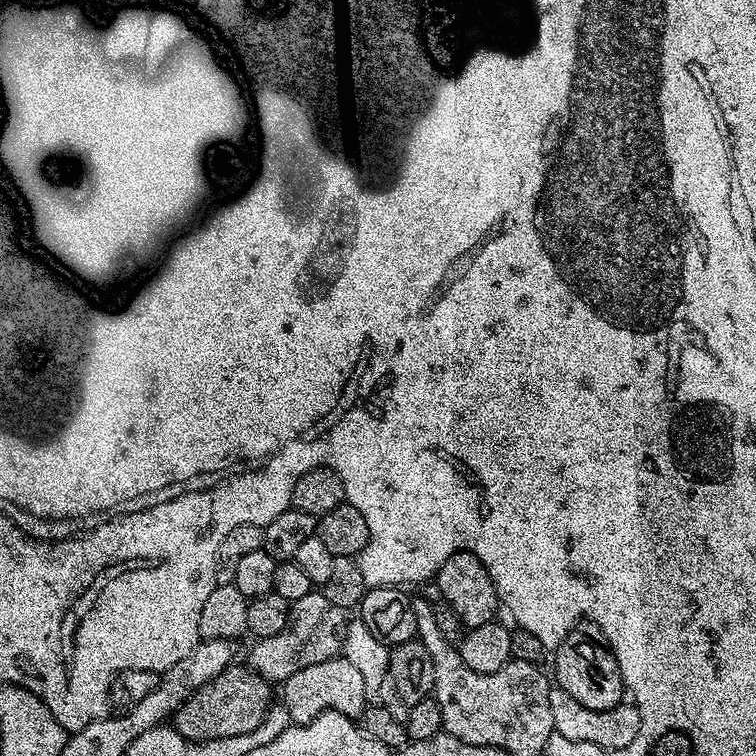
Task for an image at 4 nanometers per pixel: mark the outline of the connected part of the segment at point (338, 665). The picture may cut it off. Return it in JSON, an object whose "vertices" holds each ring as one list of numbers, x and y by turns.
{"vertices":[[343,655,326,662,318,662,314,666,306,666,298,670,298,674,290,674,290,678,282,681,282,688,282,703,290,714,292,724,309,724,323,712,337,712,353,718,364,715,366,697,362,677,358,675,358,669,349,660,345,660]]}

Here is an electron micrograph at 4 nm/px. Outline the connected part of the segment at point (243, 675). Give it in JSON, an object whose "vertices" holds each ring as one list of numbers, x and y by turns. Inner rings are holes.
{"vertices":[[240,662,229,664,226,670,222,670,222,674,218,674,218,678,206,682,206,686,199,688,176,711,174,727,184,740,199,742,201,740,213,740,214,738,230,738,234,734,246,734,250,730,257,728,268,717,268,710,274,703,274,697,272,697,273,685,269,681,262,679,257,672,253,672,251,667,241,664]]}

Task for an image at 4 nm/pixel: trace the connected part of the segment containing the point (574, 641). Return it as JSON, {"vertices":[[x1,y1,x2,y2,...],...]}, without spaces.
{"vertices":[[583,619,574,625,555,648,553,656,556,656,552,660,552,668,556,671,555,687,566,690,566,694,570,694,574,702,582,702,586,710,610,710,625,699,626,689,618,662,596,624]]}

